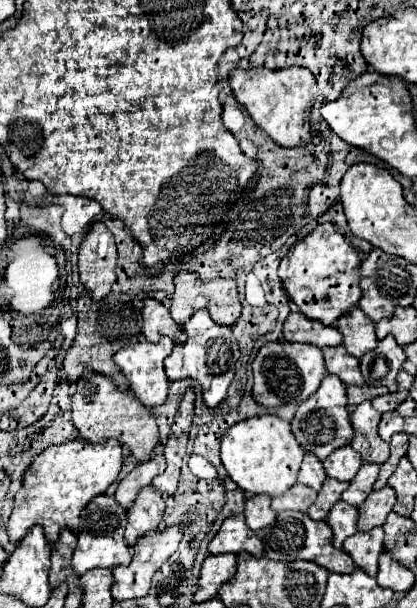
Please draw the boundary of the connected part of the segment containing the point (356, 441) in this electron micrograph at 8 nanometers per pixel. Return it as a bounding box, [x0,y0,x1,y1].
[351,401,389,465]

